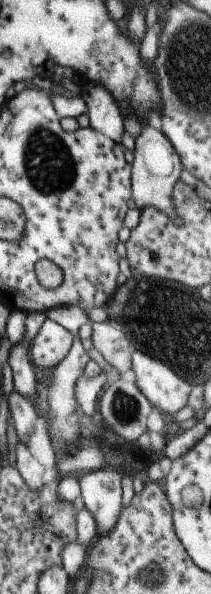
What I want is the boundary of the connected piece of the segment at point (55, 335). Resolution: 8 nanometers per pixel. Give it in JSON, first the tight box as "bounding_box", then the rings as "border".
{"bounding_box":[30,318,72,371],"border":[[[44,318],[36,335],[30,341],[30,359],[33,367],[44,371],[54,368],[69,352],[72,333],[58,323]]]}

